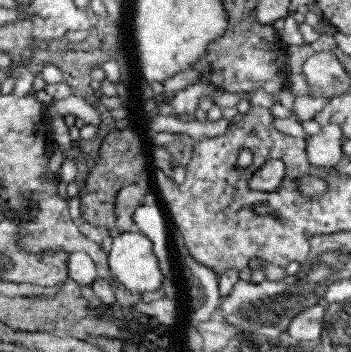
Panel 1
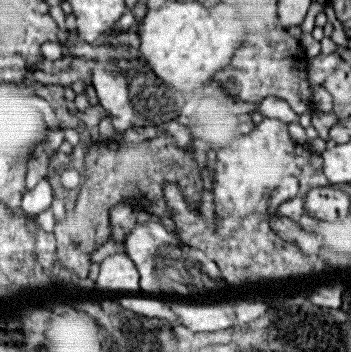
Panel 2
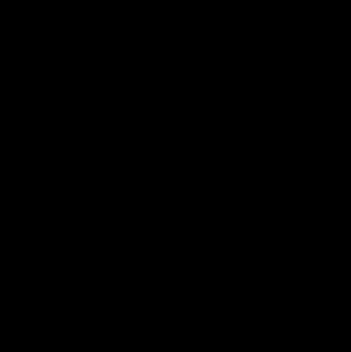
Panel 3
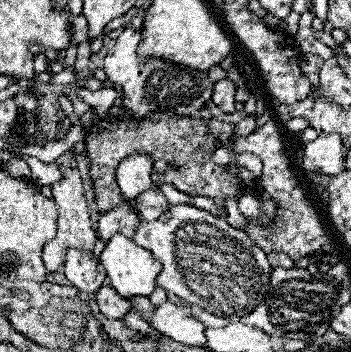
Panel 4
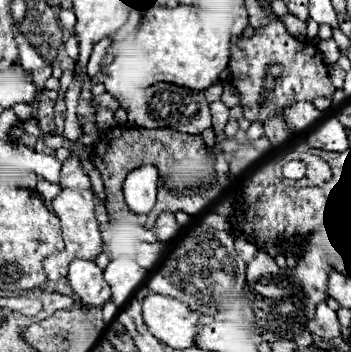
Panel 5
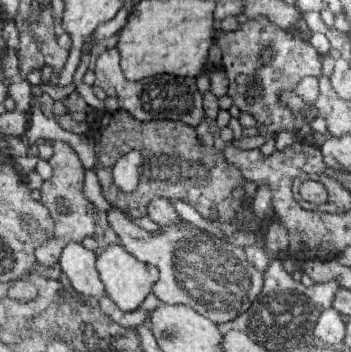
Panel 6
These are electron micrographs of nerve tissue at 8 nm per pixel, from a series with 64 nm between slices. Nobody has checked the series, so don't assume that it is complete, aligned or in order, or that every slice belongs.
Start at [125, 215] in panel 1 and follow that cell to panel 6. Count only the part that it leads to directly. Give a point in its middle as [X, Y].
[162, 210]

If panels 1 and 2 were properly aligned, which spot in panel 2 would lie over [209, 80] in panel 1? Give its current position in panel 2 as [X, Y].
[229, 89]

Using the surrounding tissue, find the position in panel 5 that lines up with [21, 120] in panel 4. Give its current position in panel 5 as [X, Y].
[25, 133]

